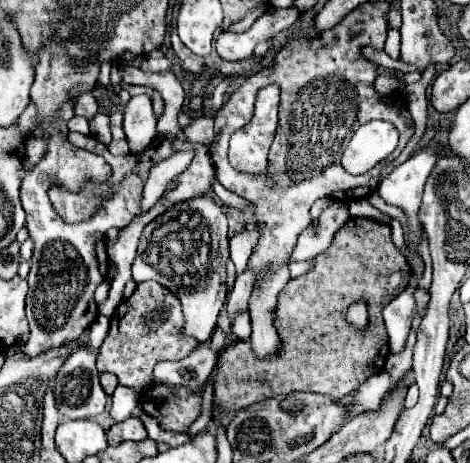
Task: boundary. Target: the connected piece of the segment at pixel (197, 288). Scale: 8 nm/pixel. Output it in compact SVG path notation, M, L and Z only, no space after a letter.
M211 197L177 203L143 229L133 263L133 279L137 283L151 279L177 295L185 317L181 335L195 337L199 343L211 339L227 295L227 249L223 245L227 235L223 231L213 233L213 229L225 229L225 221L223 207Z

